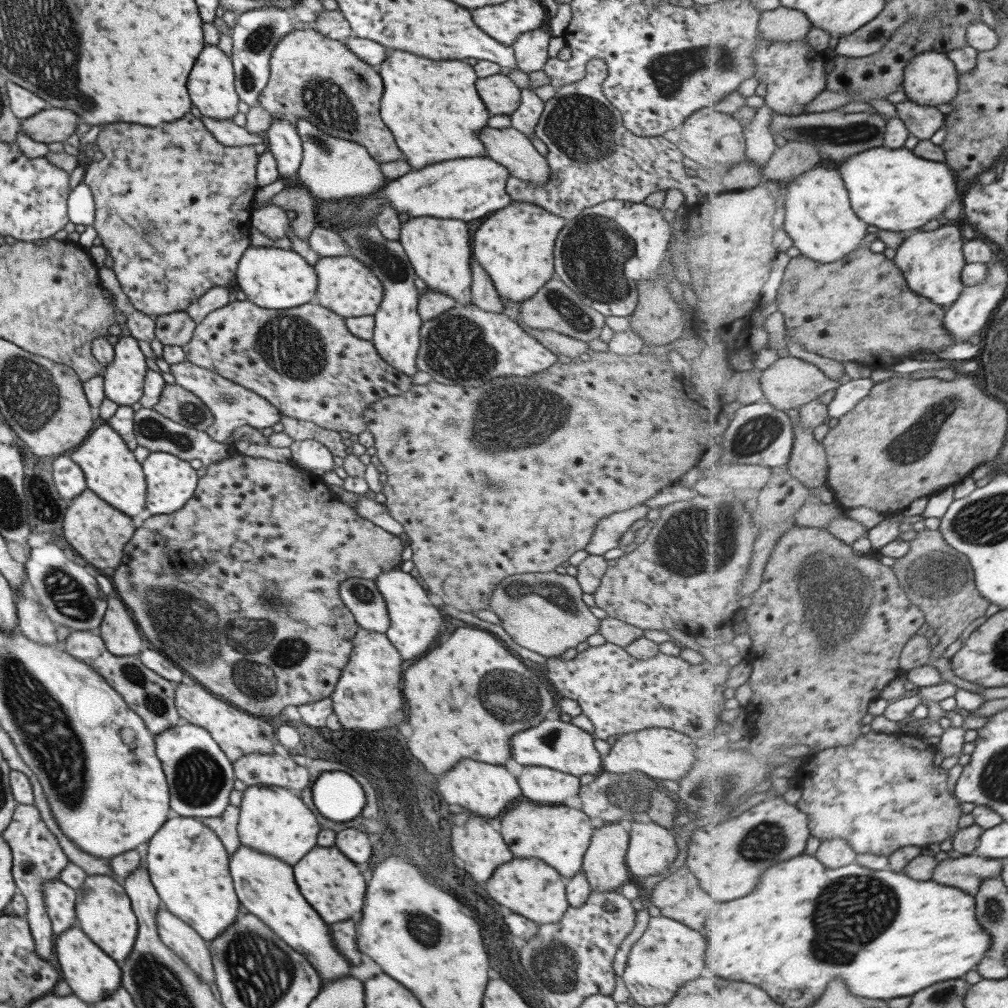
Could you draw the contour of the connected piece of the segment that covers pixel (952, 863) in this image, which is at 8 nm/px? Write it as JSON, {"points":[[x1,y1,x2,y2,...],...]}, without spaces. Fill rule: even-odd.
{"points":[[977,854,963,855,956,859,942,857,932,879,975,896,983,881,1001,877,1004,864,1004,859,988,859]]}

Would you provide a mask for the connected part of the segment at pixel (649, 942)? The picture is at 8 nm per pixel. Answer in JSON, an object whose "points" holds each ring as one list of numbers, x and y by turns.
{"points":[[649,917,643,934,633,943,627,955,622,981,630,997,640,1006,667,1005,677,992,677,988,699,976,703,968,703,936,687,926,665,918]]}

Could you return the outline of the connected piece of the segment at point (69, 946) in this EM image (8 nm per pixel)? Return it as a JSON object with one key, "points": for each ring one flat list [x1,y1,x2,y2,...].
{"points":[[78,924,63,930,54,937,53,960,57,970,61,972,63,980,68,984,77,998,83,1002,97,1002,99,998,111,996,113,991,120,985,121,971,116,961,107,956,94,942,81,930]]}

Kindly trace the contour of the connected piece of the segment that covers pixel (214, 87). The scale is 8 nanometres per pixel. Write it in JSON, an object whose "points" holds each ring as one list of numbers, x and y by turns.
{"points":[[204,45,199,52,189,78,187,78,187,92,201,116,215,120,231,119,237,112,237,93,234,89,234,73,229,57,225,56,217,46]]}

